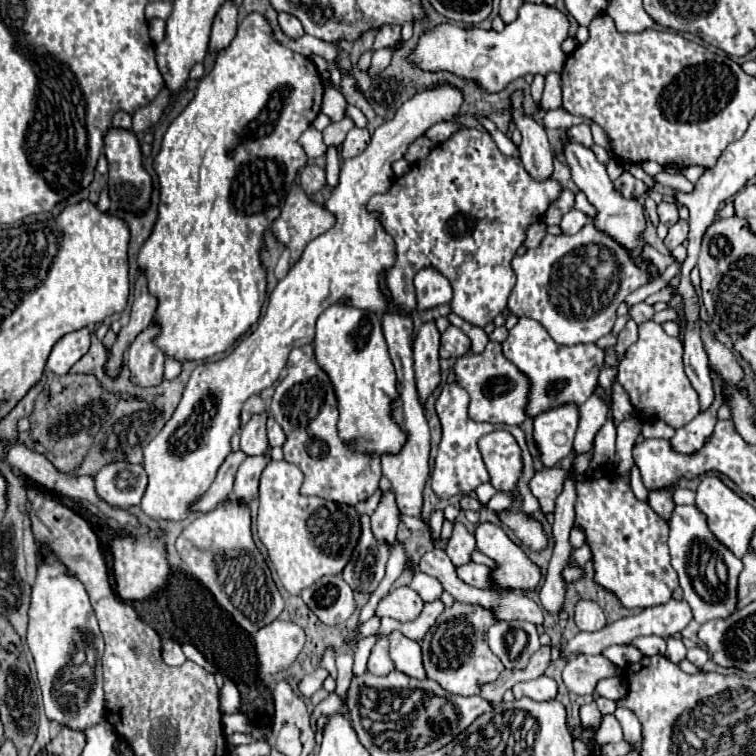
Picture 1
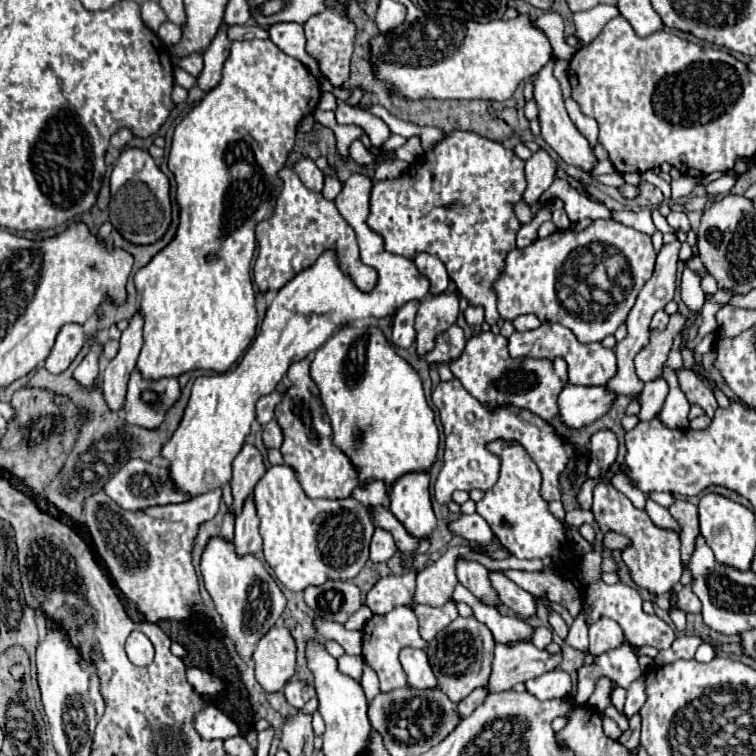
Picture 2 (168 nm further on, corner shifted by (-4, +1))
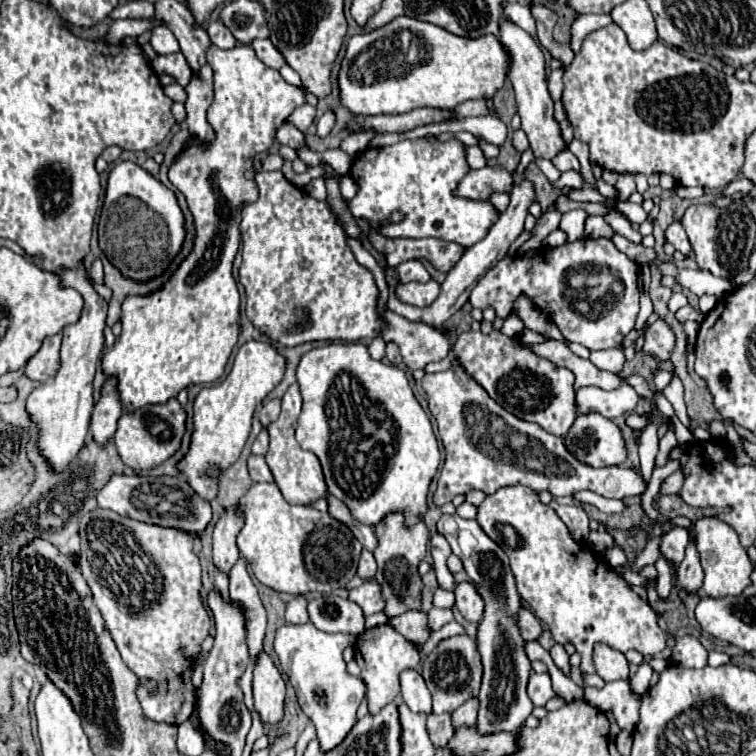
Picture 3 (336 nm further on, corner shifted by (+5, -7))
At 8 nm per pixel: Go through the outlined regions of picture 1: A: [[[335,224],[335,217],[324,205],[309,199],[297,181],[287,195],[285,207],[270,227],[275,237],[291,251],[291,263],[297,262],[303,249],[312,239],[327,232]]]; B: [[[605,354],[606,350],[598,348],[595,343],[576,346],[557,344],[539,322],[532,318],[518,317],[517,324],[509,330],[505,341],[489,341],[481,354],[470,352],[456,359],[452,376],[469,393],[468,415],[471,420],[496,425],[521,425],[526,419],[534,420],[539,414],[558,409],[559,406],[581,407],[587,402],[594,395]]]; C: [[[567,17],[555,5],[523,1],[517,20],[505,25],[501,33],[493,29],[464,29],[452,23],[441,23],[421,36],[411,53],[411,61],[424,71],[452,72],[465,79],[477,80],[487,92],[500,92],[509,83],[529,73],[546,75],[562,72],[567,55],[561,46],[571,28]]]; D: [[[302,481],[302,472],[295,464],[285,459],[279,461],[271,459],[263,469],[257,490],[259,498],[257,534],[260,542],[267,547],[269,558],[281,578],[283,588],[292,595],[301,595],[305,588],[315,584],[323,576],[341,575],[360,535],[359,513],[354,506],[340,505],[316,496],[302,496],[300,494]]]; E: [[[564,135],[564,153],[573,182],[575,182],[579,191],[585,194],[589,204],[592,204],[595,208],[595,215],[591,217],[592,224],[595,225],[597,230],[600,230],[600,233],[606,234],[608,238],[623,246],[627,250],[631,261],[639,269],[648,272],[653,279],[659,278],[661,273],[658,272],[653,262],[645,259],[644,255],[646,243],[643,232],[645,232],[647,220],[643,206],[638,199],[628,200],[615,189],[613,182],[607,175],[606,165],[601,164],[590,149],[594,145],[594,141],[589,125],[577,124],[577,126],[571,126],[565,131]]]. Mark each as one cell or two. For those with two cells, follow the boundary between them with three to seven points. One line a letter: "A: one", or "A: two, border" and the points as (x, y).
A: one
B: two, border (501, 343), (503, 355), (527, 379), (527, 402), (523, 412), (528, 418)
C: one
D: one
E: two, border (564, 138), (584, 145), (589, 149)

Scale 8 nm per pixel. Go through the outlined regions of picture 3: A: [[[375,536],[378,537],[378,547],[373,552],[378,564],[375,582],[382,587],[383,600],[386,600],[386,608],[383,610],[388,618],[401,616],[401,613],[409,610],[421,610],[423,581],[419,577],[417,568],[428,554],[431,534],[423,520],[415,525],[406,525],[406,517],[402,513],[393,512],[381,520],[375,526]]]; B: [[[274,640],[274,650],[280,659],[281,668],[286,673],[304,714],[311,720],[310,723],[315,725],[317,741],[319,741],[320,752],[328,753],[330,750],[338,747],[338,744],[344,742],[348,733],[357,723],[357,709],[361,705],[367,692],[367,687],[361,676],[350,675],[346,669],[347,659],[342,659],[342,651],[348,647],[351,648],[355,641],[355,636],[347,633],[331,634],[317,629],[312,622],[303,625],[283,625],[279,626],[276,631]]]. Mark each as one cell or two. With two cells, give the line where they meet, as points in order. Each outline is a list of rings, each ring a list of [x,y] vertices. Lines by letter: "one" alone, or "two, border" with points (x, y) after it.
A: one
B: one

